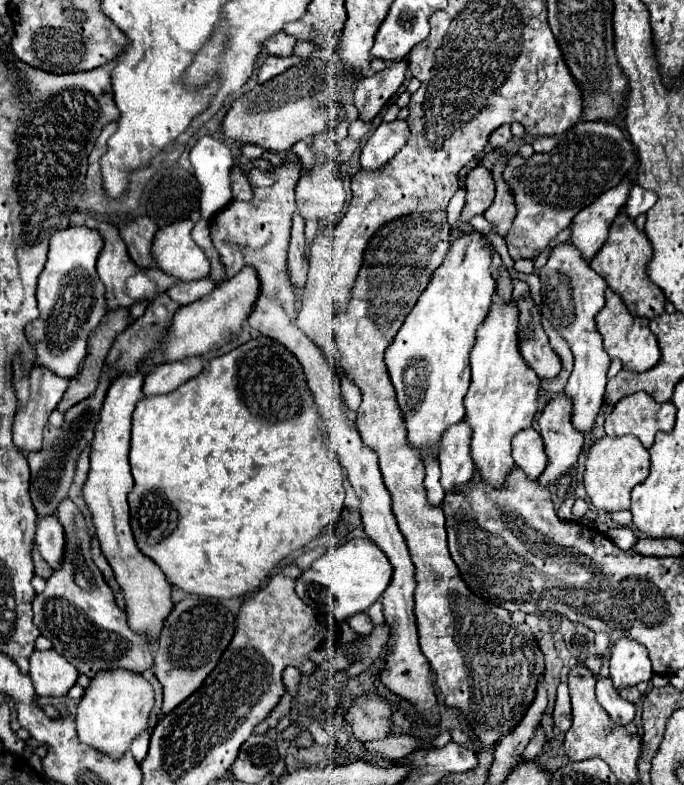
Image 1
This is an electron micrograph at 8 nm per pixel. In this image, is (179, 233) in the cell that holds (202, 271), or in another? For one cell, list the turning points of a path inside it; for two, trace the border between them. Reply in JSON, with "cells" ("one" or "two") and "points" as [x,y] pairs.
{"cells":"one","points":[[186,252]]}

